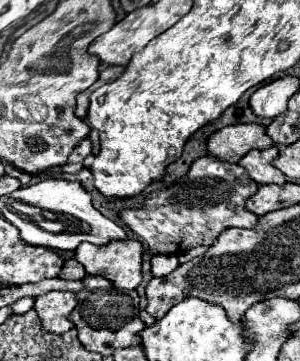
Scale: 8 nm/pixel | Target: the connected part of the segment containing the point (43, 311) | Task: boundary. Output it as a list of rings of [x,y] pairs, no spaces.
[[[47,292],[43,296],[37,296],[33,308],[41,318],[43,330],[59,336],[69,328],[73,328],[69,314],[75,308],[75,304],[77,298],[73,292]]]

